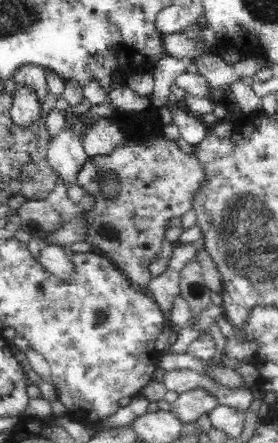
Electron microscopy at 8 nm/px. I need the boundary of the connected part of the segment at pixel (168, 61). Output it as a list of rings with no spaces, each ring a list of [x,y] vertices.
[[[166,51],[156,59],[152,69],[152,77],[154,79],[153,93],[150,95],[151,108],[160,109],[165,105],[167,99],[172,98],[170,87],[175,83],[175,78],[186,71],[189,63],[193,63],[195,59],[179,59]]]

